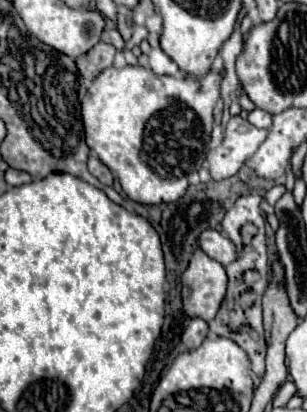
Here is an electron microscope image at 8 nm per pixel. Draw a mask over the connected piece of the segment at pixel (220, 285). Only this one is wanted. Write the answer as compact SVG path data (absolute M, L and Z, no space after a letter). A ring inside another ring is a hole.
M196 248L186 272L182 274L182 306L188 316L210 322L226 294L226 270L220 262Z

